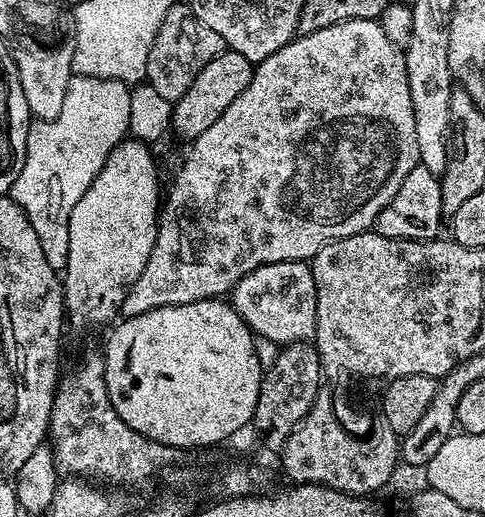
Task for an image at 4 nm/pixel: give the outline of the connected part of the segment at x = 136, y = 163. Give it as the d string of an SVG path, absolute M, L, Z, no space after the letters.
M131 138L114 146L98 178L90 182L90 190L82 194L78 206L74 206L74 214L70 214L70 254L62 270L62 283L66 316L71 327L72 324L76 328L88 328L91 324L111 325L117 319L122 302L126 302L126 294L130 294L134 282L138 282L138 274L142 274L150 250L154 250L162 207L162 184L160 188L160 172L156 169L152 151L144 141Z

